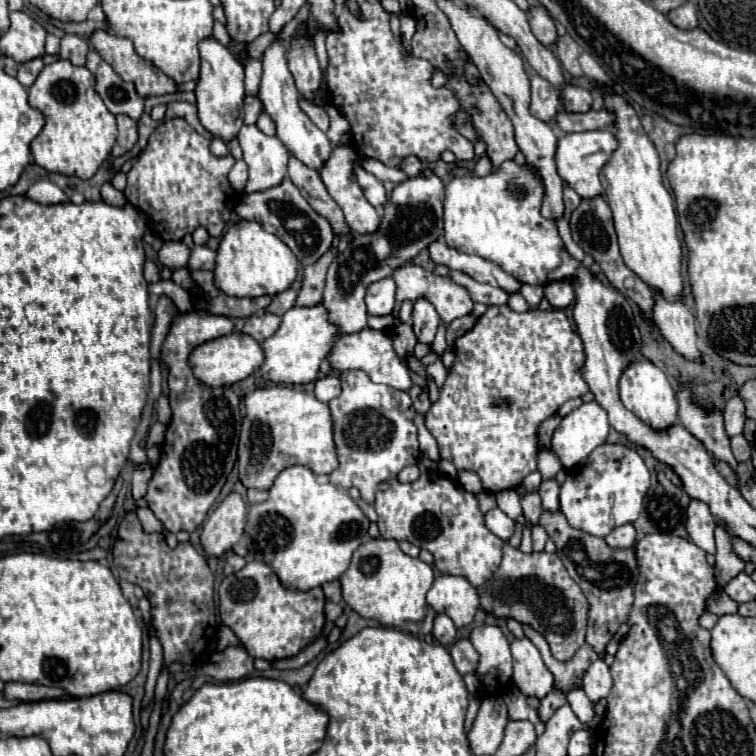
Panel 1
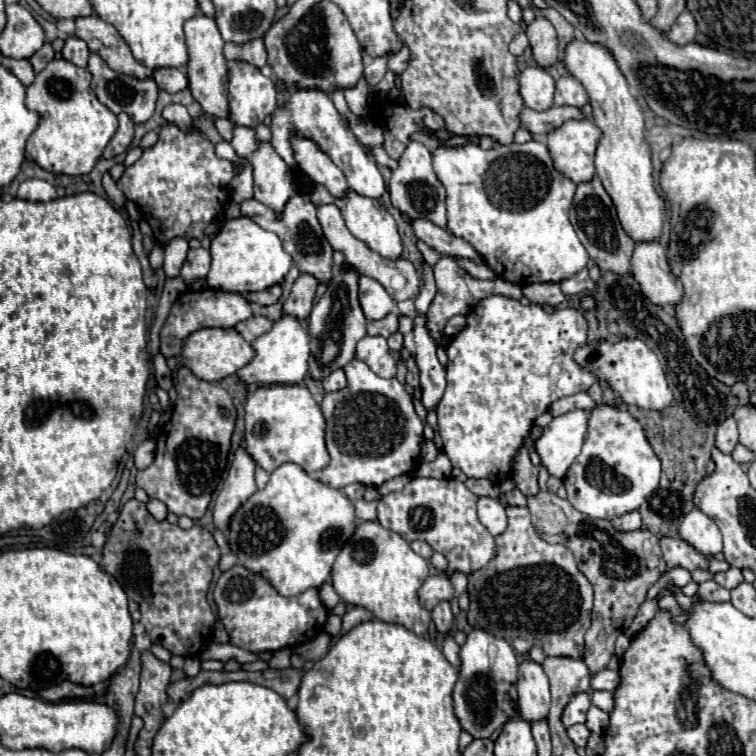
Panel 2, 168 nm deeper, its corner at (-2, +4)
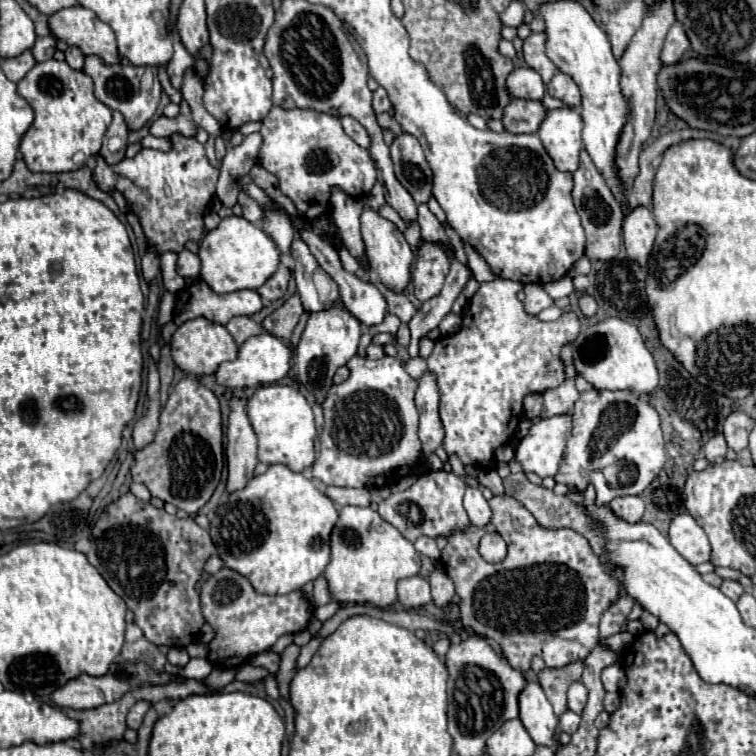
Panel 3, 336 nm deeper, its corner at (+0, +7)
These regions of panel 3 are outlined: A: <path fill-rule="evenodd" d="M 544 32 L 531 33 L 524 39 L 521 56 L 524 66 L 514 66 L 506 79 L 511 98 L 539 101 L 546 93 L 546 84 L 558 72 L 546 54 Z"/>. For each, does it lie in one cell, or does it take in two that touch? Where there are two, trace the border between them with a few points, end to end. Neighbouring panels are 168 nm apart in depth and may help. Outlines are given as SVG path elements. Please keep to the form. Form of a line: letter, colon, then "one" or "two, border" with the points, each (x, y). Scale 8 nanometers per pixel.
A: two, border (525, 65), (532, 68), (545, 84)

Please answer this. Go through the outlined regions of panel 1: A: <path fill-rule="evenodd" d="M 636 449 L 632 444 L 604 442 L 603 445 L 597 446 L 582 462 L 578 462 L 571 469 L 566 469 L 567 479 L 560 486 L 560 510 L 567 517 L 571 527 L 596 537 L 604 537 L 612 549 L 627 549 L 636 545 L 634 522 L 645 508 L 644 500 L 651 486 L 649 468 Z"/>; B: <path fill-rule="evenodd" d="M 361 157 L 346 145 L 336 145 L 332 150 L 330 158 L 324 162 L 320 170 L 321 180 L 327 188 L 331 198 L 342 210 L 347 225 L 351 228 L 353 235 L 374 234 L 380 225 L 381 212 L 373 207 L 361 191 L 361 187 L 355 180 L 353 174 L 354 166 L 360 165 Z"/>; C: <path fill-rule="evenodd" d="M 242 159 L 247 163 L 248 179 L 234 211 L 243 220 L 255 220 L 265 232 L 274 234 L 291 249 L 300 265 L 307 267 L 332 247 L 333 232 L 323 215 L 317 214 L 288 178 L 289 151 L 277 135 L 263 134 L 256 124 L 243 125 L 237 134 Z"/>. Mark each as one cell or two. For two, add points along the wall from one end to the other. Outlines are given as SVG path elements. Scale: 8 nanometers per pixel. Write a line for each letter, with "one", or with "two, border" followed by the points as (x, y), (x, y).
A: two, border (633, 523), (617, 525), (604, 537)
B: one
C: two, border (287, 177), (277, 185), (262, 191), (243, 194)

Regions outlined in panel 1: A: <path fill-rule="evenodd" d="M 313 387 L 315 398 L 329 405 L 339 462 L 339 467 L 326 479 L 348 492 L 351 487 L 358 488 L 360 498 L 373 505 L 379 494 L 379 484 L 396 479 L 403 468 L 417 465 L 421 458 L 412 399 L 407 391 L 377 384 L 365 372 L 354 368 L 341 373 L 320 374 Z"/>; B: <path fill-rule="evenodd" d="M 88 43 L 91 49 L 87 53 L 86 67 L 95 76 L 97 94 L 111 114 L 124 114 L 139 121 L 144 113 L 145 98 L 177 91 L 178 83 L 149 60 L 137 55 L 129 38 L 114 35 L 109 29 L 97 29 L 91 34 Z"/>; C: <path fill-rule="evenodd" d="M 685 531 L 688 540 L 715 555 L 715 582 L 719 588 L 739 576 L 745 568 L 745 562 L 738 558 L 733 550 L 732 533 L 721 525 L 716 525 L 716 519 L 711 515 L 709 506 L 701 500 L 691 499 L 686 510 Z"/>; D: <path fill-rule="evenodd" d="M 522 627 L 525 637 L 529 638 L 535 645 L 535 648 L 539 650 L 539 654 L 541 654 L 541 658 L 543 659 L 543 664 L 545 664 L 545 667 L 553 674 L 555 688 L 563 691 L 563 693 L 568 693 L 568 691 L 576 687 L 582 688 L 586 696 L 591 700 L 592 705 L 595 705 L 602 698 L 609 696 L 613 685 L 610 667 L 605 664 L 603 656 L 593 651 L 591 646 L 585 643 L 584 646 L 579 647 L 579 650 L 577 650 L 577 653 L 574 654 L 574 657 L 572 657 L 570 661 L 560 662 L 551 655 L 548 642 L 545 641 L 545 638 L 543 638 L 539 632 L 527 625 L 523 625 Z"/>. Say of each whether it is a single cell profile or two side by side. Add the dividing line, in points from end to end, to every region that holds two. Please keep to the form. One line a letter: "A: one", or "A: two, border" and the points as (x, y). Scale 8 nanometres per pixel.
A: two, border (338, 373), (341, 391), (328, 403)
B: two, border (91, 49), (94, 49), (125, 81), (130, 81), (144, 99)
C: two, border (716, 525), (713, 533), (715, 554)
D: two, border (601, 656), (586, 669), (581, 681), (582, 687)

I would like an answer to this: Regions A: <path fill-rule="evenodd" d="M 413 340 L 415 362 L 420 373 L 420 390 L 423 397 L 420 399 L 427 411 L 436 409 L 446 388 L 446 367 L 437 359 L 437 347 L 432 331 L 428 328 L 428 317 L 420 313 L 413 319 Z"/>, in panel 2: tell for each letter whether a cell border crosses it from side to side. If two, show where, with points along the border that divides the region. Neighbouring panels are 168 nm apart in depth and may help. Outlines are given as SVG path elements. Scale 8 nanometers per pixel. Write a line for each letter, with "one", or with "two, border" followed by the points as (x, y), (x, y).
A: one

